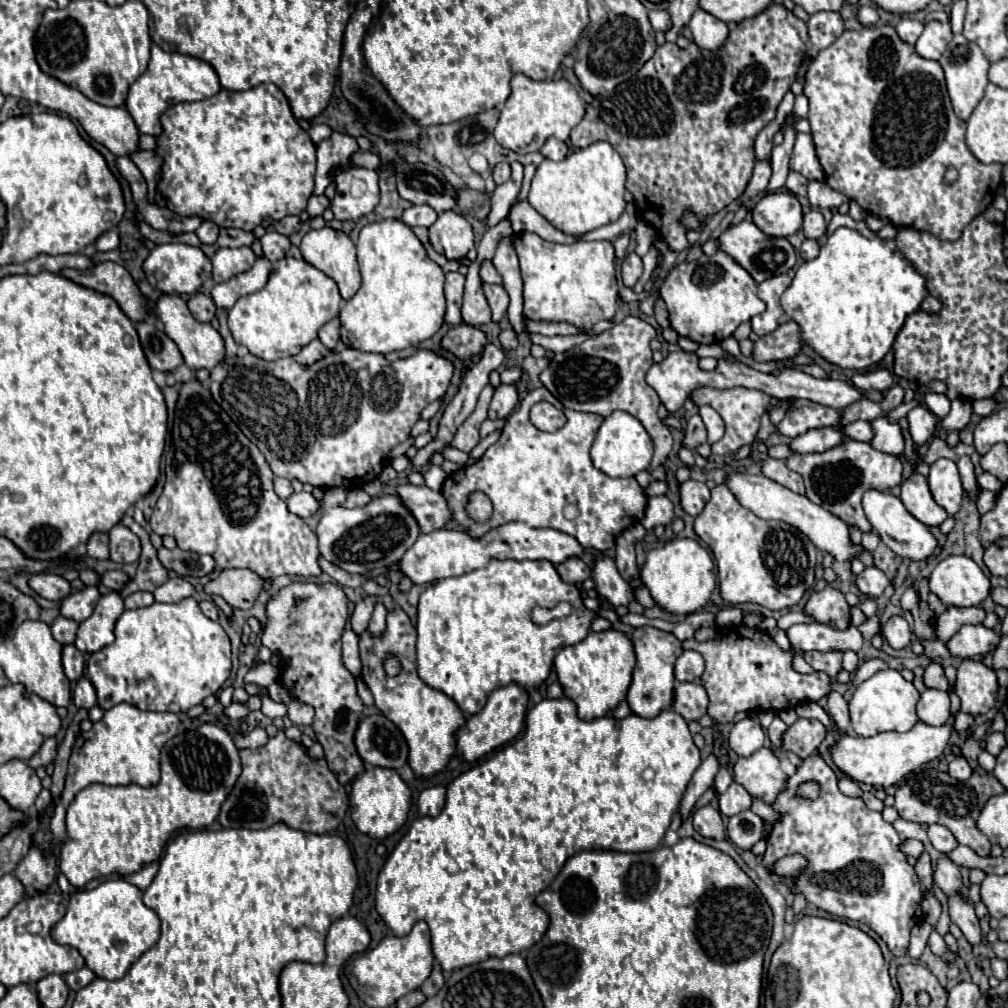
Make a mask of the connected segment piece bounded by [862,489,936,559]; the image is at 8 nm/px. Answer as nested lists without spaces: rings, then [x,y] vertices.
[[[868,489],[862,497],[862,507],[864,513],[870,521],[870,525],[880,533],[882,541],[900,557],[904,559],[926,559],[932,555],[934,547],[936,547],[936,539],[930,535],[928,527],[922,525],[916,517],[912,517],[906,507],[902,505],[902,501],[892,495],[890,491],[878,491],[878,489]]]

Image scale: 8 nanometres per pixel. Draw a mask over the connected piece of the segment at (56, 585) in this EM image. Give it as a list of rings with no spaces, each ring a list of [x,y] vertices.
[[[38,573],[28,579],[28,585],[44,599],[60,601],[70,593],[70,583],[58,575],[52,573]]]

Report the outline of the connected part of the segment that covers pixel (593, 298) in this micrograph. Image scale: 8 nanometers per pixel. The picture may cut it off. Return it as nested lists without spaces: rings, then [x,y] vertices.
[[[520,233],[514,239],[514,249],[524,281],[524,317],[568,321],[578,327],[590,327],[614,317],[618,309],[618,285],[610,241],[576,241],[564,245],[544,241],[534,233]]]

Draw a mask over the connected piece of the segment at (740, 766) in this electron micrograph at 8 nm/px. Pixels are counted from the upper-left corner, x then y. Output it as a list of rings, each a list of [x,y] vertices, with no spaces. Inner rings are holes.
[[[762,747],[758,753],[754,753],[754,757],[740,757],[732,765],[732,771],[736,783],[740,783],[750,795],[762,797],[766,803],[774,801],[774,797],[786,783],[786,775],[780,769],[780,761],[768,747]]]

